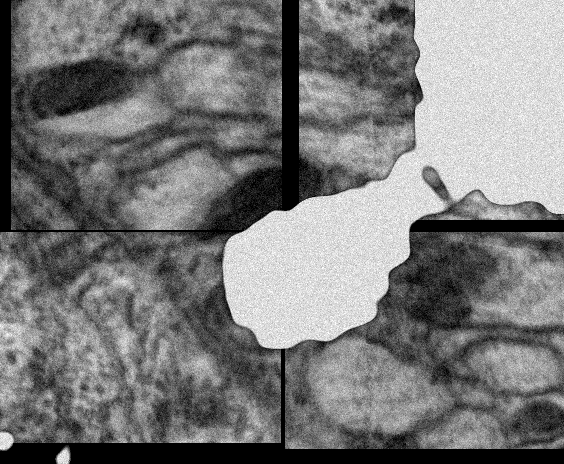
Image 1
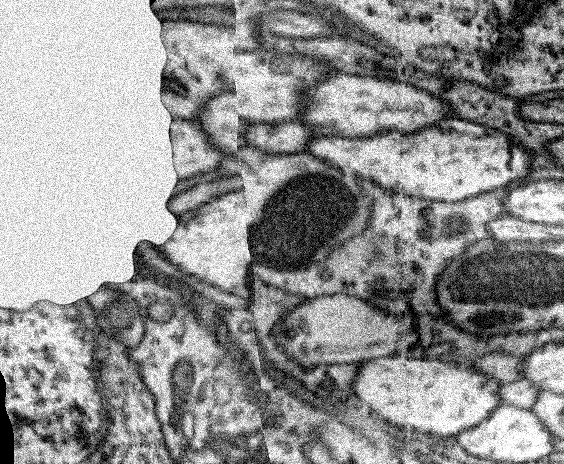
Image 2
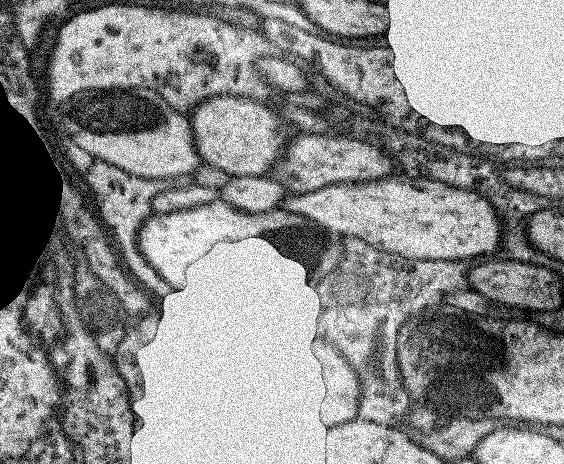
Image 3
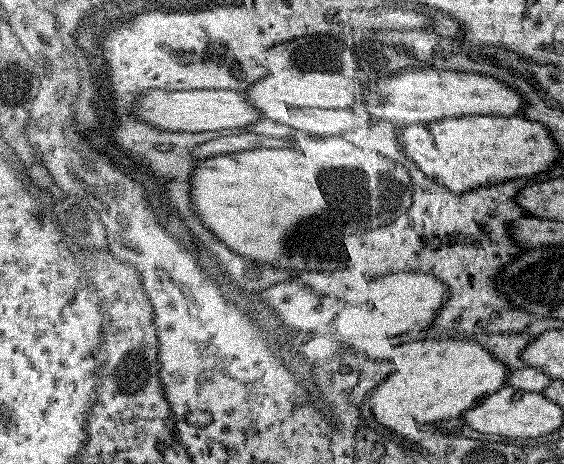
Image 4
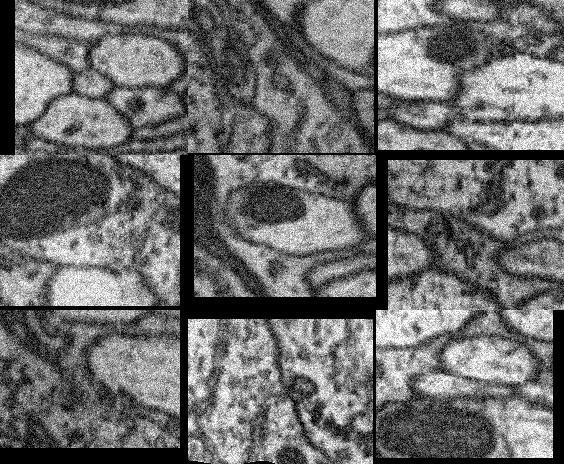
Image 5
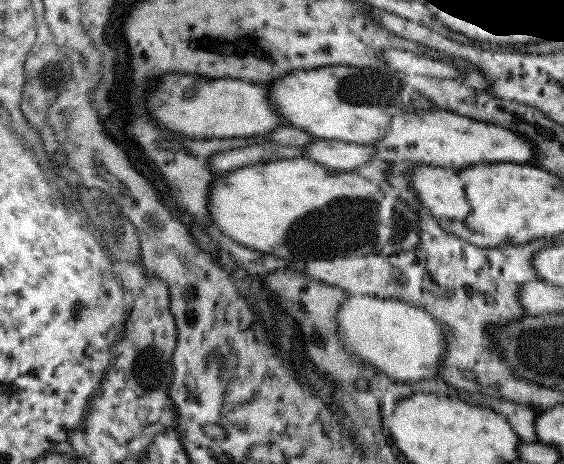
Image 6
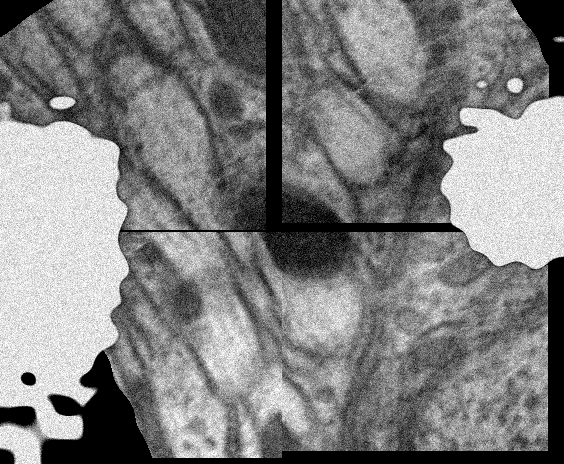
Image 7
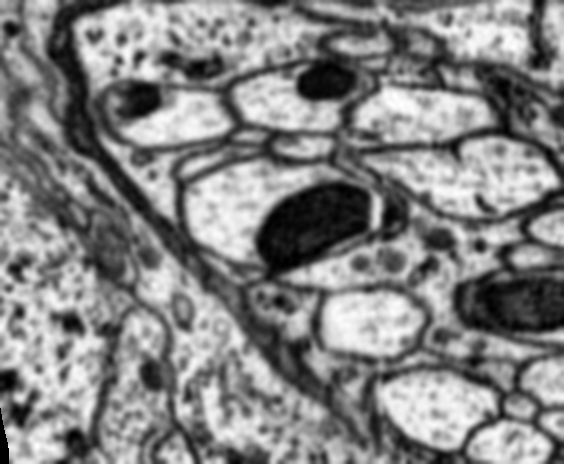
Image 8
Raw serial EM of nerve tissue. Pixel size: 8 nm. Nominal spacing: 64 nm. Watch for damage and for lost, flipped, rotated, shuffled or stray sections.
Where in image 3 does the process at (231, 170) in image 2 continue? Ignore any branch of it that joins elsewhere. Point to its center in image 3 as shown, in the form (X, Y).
(206, 176)

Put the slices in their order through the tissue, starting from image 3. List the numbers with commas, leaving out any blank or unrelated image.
3, 1, 2, 7, 5, 8, 6, 4

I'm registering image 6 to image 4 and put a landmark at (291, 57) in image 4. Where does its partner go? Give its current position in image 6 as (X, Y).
(349, 85)

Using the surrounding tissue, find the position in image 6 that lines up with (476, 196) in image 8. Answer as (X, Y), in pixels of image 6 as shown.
(478, 218)

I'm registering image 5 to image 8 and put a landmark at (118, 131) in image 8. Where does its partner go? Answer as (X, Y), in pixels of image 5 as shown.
(261, 232)

